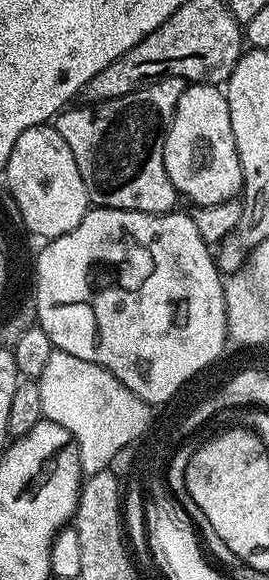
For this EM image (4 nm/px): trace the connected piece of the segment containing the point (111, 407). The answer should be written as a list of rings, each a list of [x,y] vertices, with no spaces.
[[[52,348],[37,380],[43,416],[69,433],[79,452],[79,468],[84,474],[108,468],[124,442],[135,437],[146,424],[147,409],[143,407],[143,400],[97,363]]]

